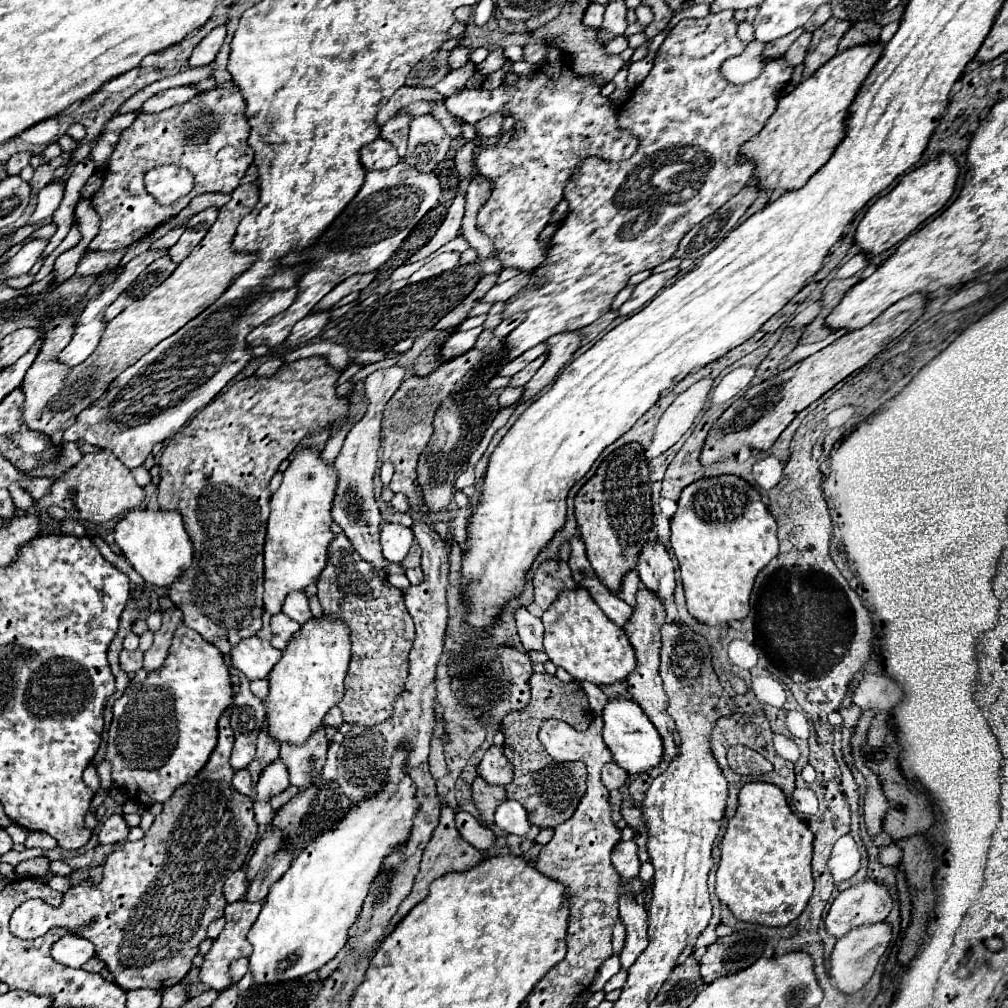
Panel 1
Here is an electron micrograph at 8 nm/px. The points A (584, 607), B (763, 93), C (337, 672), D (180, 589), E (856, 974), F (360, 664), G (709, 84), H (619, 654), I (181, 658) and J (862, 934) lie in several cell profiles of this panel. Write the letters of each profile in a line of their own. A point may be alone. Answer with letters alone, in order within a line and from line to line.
A H
B G
C
D
E J
F
I

